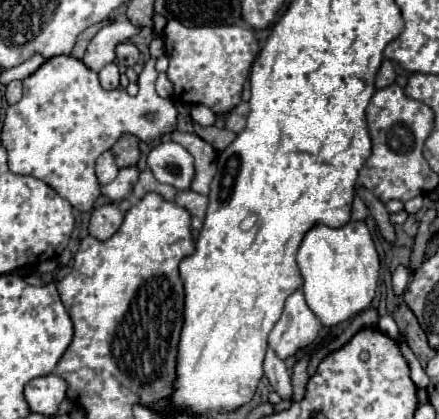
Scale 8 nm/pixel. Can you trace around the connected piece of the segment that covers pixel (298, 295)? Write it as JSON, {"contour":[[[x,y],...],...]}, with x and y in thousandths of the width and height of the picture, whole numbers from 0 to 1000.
{"contour":[[[677,692],[649,716],[645,754],[613,797],[613,826],[640,859],[654,859],[658,850],[672,850],[708,826],[727,783],[731,773],[722,768],[722,754],[699,730],[690,697]]]}

